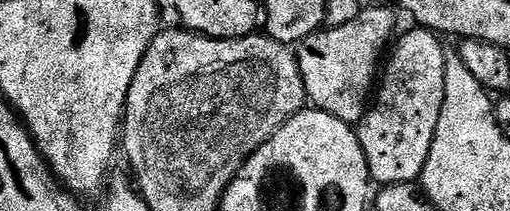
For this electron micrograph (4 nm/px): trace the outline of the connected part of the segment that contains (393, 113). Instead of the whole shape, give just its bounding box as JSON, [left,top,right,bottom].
[357,28,447,187]

